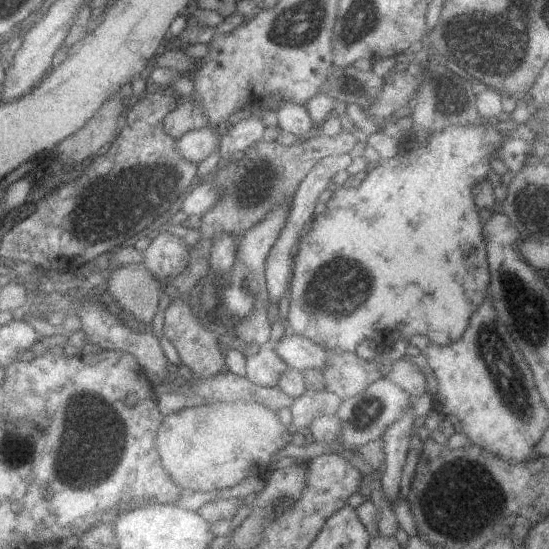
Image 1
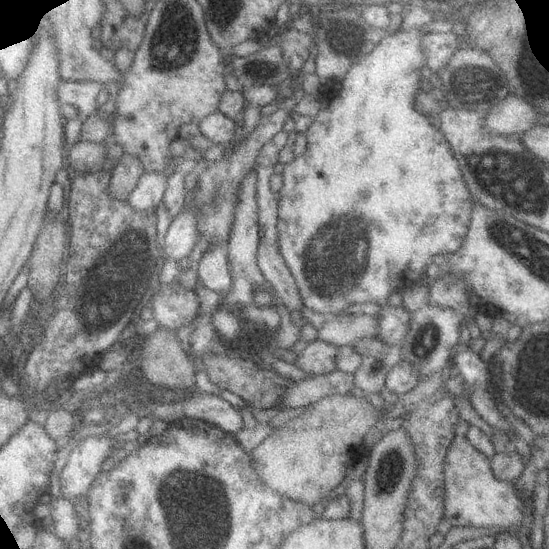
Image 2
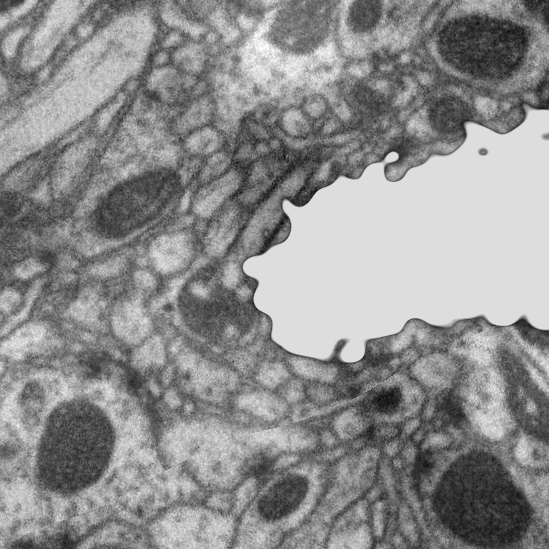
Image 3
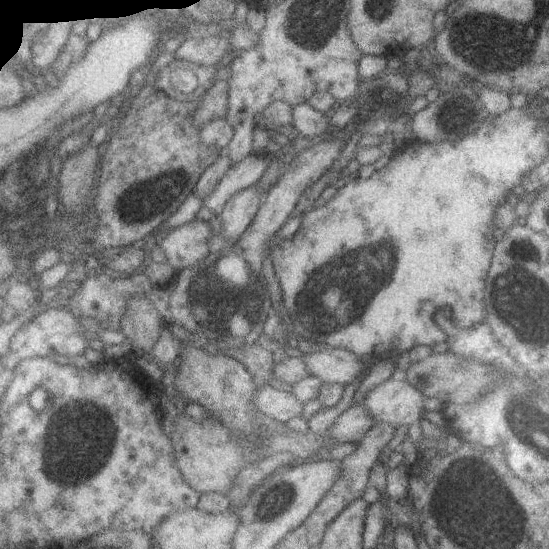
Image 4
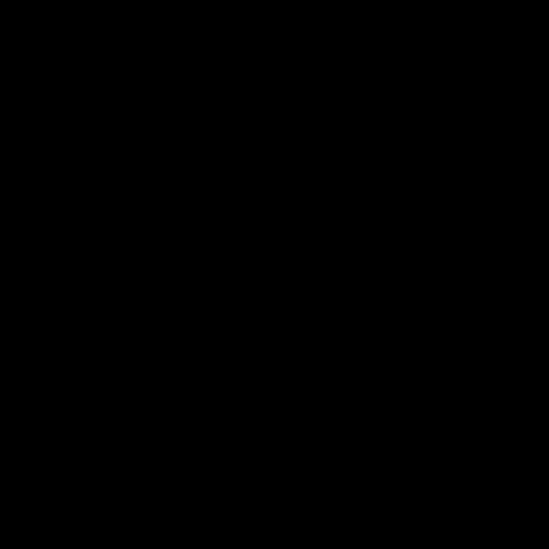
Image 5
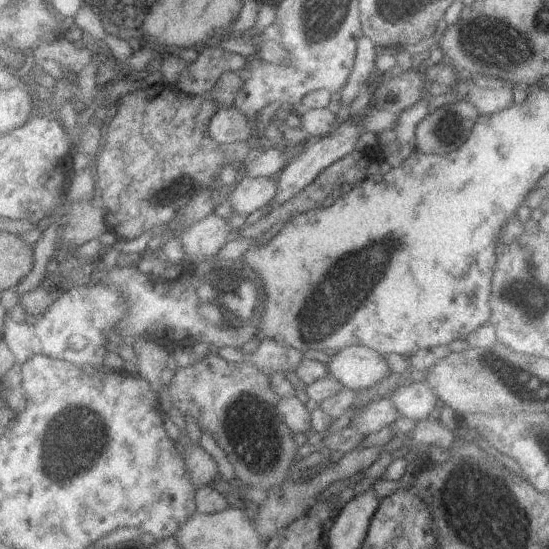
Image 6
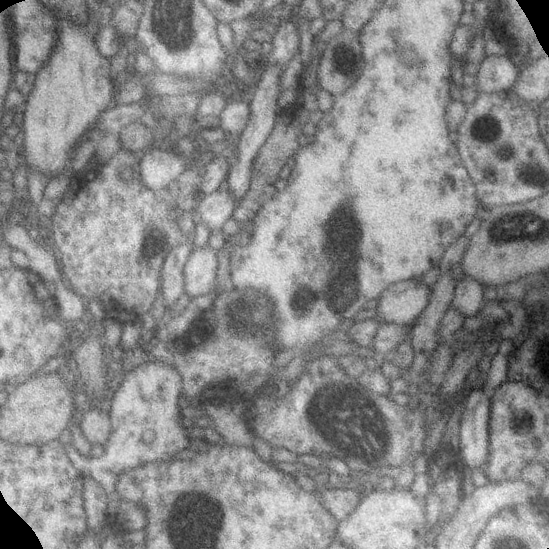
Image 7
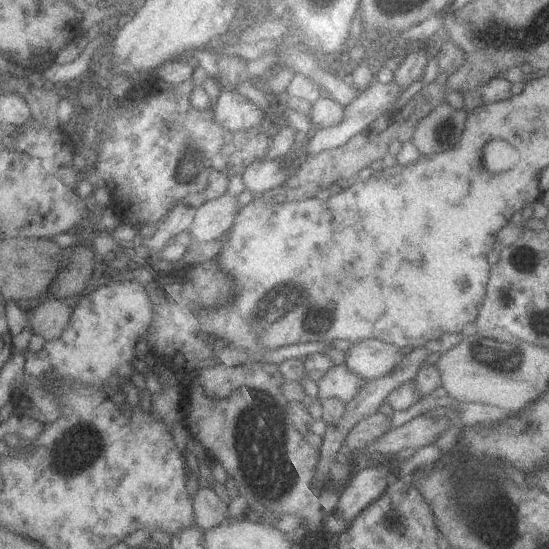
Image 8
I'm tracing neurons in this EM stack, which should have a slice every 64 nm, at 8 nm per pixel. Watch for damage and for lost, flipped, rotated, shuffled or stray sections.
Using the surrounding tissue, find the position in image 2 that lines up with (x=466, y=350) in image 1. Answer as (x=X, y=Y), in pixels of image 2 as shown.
(x=478, y=245)

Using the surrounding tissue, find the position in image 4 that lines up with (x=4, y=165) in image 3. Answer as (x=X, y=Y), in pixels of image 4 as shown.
(x=12, y=161)

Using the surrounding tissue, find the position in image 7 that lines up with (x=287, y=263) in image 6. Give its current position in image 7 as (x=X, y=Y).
(x=279, y=258)

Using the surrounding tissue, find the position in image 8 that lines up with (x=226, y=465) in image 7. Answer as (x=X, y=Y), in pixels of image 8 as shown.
(x=137, y=416)

